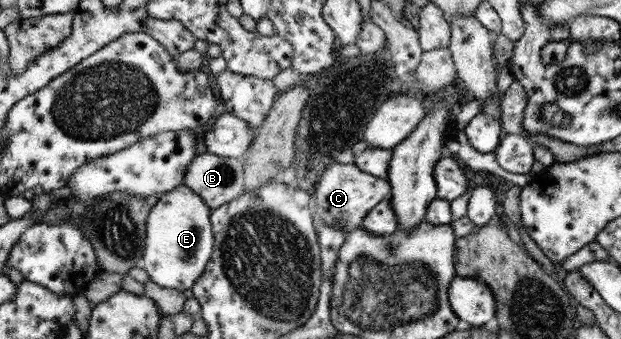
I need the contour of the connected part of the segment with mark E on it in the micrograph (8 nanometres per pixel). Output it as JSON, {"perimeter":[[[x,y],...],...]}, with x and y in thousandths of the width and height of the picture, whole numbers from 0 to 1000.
{"perimeter":[[[296,540],[280,560],[259,572],[235,655],[235,729],[225,782],[240,808],[240,823],[258,844],[291,855],[306,853],[312,829],[327,805],[340,764],[345,732],[345,696],[338,655],[338,611]]]}

